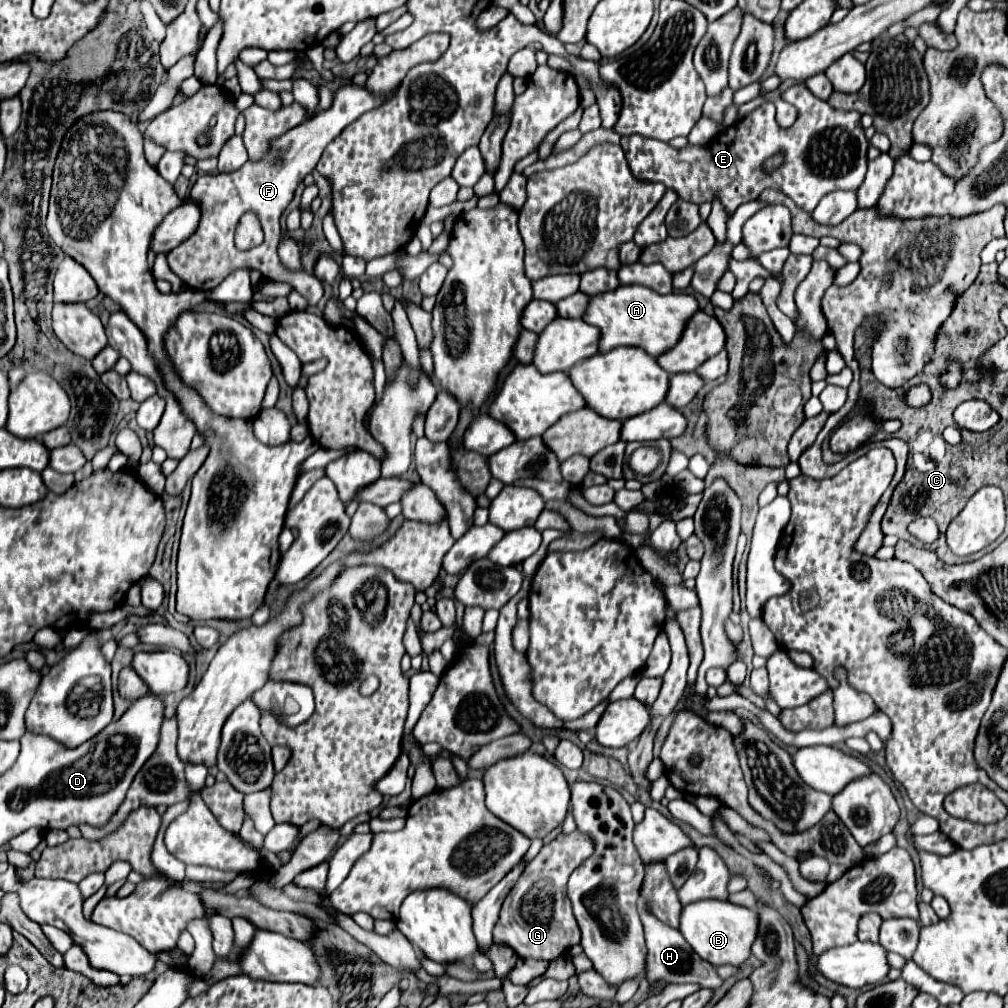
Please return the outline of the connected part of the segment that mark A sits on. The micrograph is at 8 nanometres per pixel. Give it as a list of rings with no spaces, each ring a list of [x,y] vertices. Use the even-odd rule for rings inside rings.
[[[617,286],[613,292],[597,294],[589,298],[589,310],[585,310],[585,322],[597,326],[601,332],[599,352],[609,352],[617,346],[643,348],[651,356],[659,356],[677,344],[687,320],[699,310],[697,300],[687,294],[657,294],[645,286]]]

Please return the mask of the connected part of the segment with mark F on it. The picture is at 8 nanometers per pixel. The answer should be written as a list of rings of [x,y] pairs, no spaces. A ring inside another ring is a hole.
[[[345,84],[335,92],[335,102],[331,110],[319,112],[313,118],[305,120],[303,124],[291,128],[281,138],[273,140],[271,152],[261,162],[247,162],[243,168],[229,172],[229,174],[205,174],[197,179],[190,191],[190,197],[199,205],[201,220],[197,232],[187,238],[181,246],[167,254],[169,268],[193,290],[211,292],[219,286],[233,270],[251,268],[259,270],[265,280],[285,282],[291,284],[301,296],[309,300],[309,306],[315,306],[323,298],[323,284],[303,270],[285,270],[277,256],[277,244],[281,238],[281,224],[279,218],[293,200],[295,188],[303,180],[305,174],[313,172],[319,156],[323,154],[325,146],[341,134],[345,126],[357,120],[361,114],[381,106],[389,96],[371,96],[367,88]],[[255,210],[261,212],[261,224],[265,230],[265,242],[251,248],[249,252],[241,252],[235,248],[233,232],[239,218],[247,212]]]

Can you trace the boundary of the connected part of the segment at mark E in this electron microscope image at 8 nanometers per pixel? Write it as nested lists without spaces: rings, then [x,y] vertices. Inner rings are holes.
[[[805,84],[787,88],[781,92],[781,98],[799,110],[799,118],[791,128],[781,128],[775,120],[775,104],[763,102],[703,146],[687,144],[677,150],[667,142],[641,138],[639,134],[623,136],[621,146],[629,170],[637,180],[665,184],[675,190],[681,200],[703,204],[717,198],[725,206],[727,216],[731,216],[737,206],[757,200],[765,188],[781,190],[807,212],[813,212],[817,202],[833,190],[857,190],[867,172],[869,148],[861,114],[829,106],[829,102],[813,96]],[[775,154],[783,154],[783,164],[773,172],[765,172],[763,162]]]

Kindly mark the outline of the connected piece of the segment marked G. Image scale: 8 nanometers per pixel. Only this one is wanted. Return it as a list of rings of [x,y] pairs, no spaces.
[[[559,834],[555,840],[545,844],[541,852],[527,864],[525,874],[521,874],[505,898],[493,930],[493,942],[511,946],[519,958],[547,962],[553,962],[571,946],[579,944],[581,934],[567,898],[567,878],[585,858],[589,858],[589,854],[593,854],[593,838],[587,834]]]

